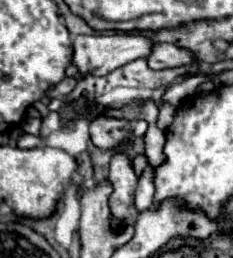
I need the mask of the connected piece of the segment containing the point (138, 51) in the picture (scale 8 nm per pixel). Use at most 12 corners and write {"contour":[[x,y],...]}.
{"contour":[[144,34],[76,36],[80,74],[106,76],[148,58]]}

